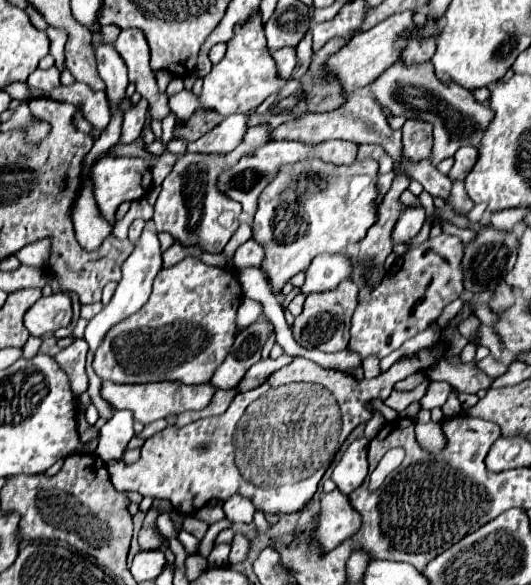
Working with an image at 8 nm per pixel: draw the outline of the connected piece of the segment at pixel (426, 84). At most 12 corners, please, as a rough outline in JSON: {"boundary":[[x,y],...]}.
{"boundary":[[397,61],[369,85],[391,115],[433,125],[433,165],[479,149],[493,121],[429,61]]}

